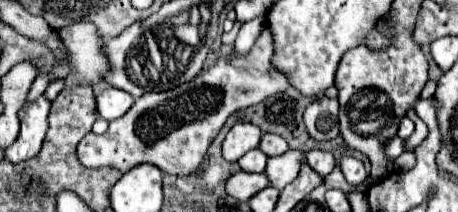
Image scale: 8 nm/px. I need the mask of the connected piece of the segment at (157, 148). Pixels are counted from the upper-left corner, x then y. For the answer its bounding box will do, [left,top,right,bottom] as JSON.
[78,29,290,175]

